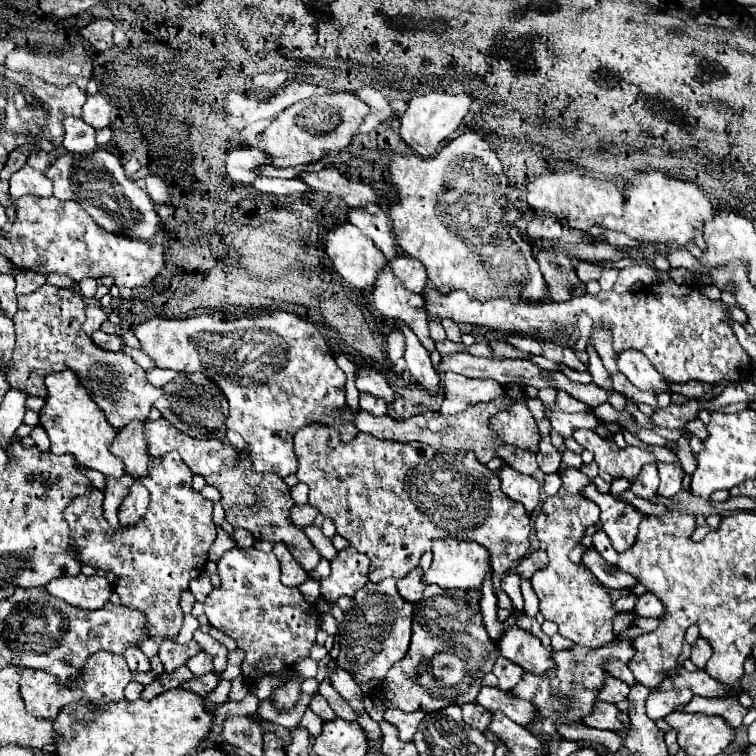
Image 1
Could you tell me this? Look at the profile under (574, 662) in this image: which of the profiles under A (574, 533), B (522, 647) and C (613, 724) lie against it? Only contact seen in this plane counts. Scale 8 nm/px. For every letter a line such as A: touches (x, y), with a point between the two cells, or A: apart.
A: touches (598, 647)
B: touches (548, 672)
C: touches (589, 710)

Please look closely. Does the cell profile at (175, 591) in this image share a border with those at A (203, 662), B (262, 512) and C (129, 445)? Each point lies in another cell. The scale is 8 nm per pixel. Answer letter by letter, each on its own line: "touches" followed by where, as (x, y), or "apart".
A: apart
B: touches (180, 458)
C: touches (147, 468)

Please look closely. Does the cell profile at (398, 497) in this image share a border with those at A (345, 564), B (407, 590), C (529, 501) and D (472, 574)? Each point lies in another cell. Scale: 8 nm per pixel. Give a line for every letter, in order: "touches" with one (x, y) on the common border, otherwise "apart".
A: touches (366, 556)
B: touches (408, 573)
C: touches (508, 496)
D: touches (466, 541)

